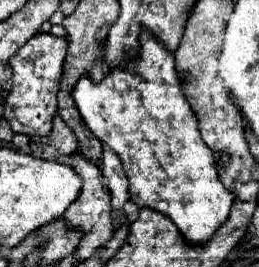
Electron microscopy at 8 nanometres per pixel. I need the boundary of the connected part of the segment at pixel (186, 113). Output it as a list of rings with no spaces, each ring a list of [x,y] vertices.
[[[142,27],[138,43],[136,55],[132,55],[124,67],[108,69],[100,83],[80,79],[72,97],[88,129],[120,157],[130,181],[130,199],[138,207],[150,207],[168,215],[190,243],[204,243],[226,221],[234,195],[220,183],[216,155],[208,151],[208,145],[200,137],[198,119],[184,95],[184,77],[176,71],[174,53],[146,27]]]

